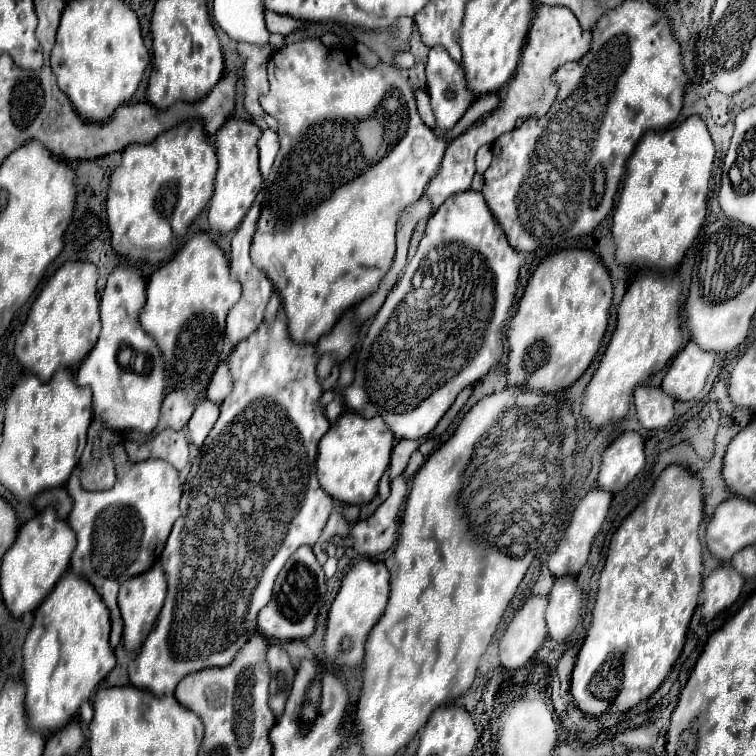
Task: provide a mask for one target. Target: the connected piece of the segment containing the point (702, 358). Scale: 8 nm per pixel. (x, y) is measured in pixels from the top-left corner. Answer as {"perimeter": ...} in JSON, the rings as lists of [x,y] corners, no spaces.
{"perimeter":[[[690,341],[670,363],[670,369],[662,381],[664,393],[680,401],[694,399],[702,391],[706,377],[714,367],[714,357],[714,353],[708,353]]]}

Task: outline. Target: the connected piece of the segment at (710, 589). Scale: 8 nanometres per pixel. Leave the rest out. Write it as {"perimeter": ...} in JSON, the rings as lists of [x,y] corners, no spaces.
{"perimeter":[[[720,565],[716,567],[706,579],[702,589],[702,617],[704,621],[712,621],[720,611],[730,607],[742,591],[744,577],[732,569],[732,565]]]}

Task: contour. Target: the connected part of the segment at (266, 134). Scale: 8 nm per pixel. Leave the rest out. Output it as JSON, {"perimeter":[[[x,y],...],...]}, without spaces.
{"perimeter":[[[264,129],[258,141],[258,147],[260,147],[260,171],[262,171],[262,177],[268,177],[274,157],[278,155],[278,149],[280,149],[278,133],[272,129]]]}

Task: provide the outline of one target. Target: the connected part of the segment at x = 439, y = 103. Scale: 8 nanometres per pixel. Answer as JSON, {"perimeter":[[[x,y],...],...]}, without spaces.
{"perimeter":[[[432,47],[426,63],[426,79],[436,129],[450,131],[474,101],[474,93],[466,89],[464,69],[450,59],[446,49]]]}

